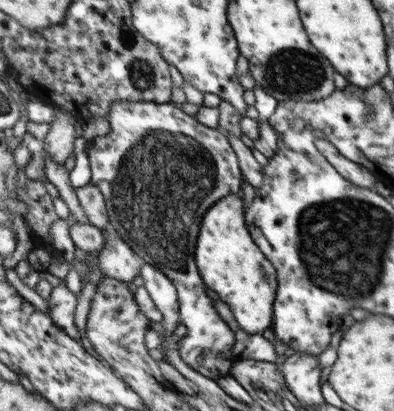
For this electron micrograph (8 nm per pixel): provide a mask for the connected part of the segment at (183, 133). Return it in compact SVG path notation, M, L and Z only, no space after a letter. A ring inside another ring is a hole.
M118 100L111 105L108 120L110 122L110 133L108 136L96 136L89 141L87 147L87 156L89 157L91 167L91 183L100 188L103 193L105 204L107 207L107 214L110 223L110 228L116 233L146 261L146 264L157 266L170 281L176 286L177 296L179 301L179 314L181 322L186 326L188 333L180 340L180 358L188 365L188 368L217 381L229 374L231 371L233 361L232 348L235 345L234 331L220 317L220 314L213 306L213 300L204 292L205 283L199 274L197 265L195 264L194 252L197 237L199 236L199 229L201 228L200 221L205 213L215 204L216 201L226 197L228 194L239 195L241 194L240 187L242 187L242 172L240 164L233 150L231 143L228 141L226 135L217 129L206 127L199 123L195 116L186 114L180 107L174 106L172 101L168 103L156 103L154 101L128 101Z

